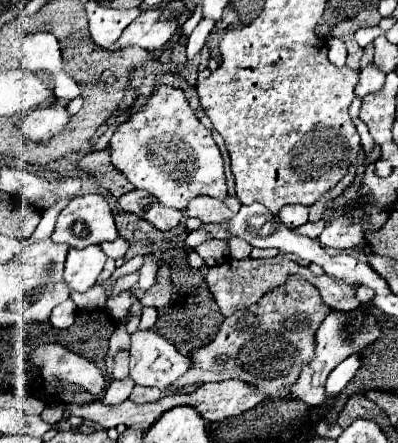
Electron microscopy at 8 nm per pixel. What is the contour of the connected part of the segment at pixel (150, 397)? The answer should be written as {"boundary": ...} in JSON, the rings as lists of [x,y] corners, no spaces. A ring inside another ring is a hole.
{"boundary":[[[135,386],[129,400],[137,402],[137,404],[145,404],[145,402],[157,402],[163,396],[163,392],[159,388],[143,388],[143,386]]]}

